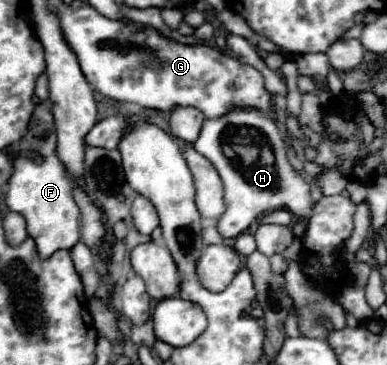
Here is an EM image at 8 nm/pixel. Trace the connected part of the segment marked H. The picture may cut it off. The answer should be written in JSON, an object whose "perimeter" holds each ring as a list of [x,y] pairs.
{"perimeter":[[[245,108],[233,110],[219,120],[205,120],[193,148],[215,166],[225,186],[227,210],[217,220],[217,230],[223,238],[239,236],[257,220],[257,216],[283,206],[297,218],[311,218],[313,206],[309,184],[289,164],[283,136],[279,134],[275,120],[263,112]]]}

